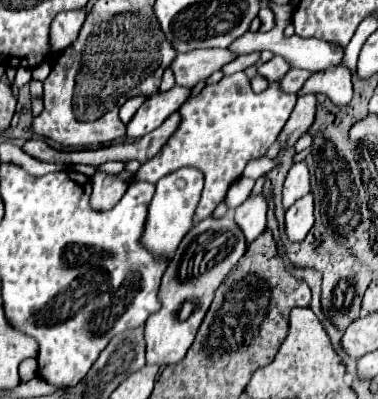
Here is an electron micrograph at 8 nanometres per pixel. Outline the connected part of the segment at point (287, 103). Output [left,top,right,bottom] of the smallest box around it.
[126,73,296,225]

